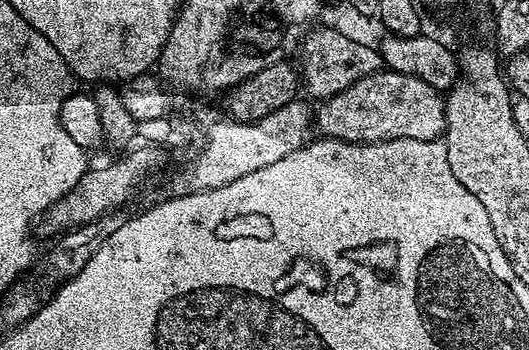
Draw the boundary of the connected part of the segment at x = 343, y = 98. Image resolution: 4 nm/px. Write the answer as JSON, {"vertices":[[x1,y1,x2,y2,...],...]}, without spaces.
{"vertices":[[379,71,352,83,348,91,332,95,316,109,316,129,323,138,374,145,378,141,424,139,437,141,446,132,446,103,443,94,424,79,412,75]]}

